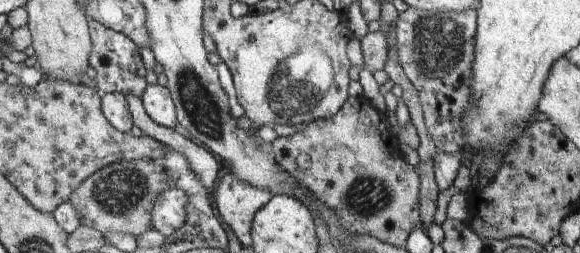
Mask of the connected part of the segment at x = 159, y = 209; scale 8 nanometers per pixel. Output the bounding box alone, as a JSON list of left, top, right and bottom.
[152,189,189,236]

